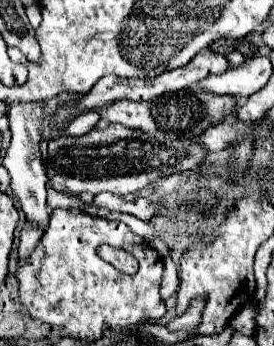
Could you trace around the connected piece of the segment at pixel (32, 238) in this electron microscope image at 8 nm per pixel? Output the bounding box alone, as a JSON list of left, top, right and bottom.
[18,223,42,261]

